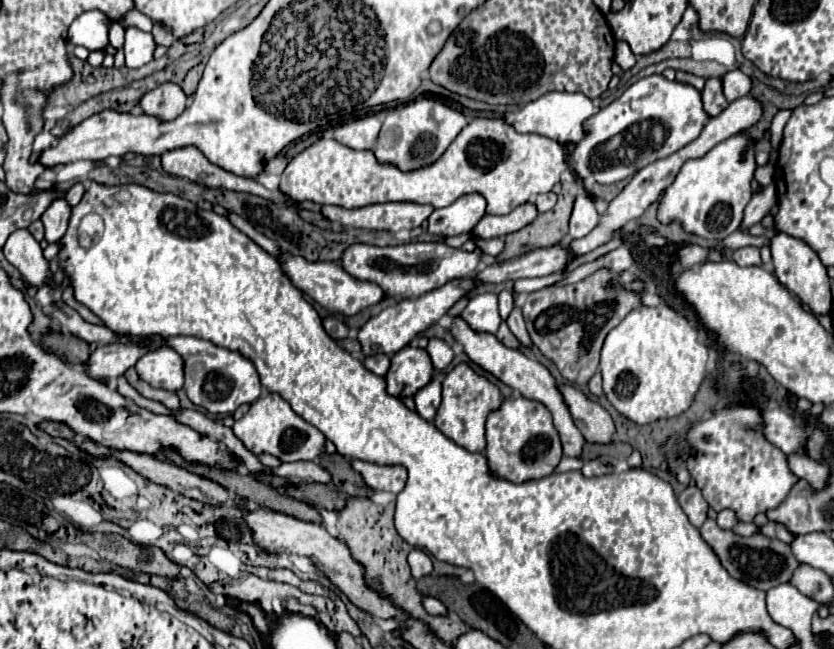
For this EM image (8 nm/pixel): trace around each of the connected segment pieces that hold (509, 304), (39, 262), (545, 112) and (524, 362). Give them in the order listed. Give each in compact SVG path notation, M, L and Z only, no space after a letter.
M503 290L499 294L499 316L503 320L507 320L511 310L513 310L513 294L511 294L511 290Z
M15 230L5 248L5 258L23 274L23 278L31 284L29 296L33 296L33 290L45 282L53 282L49 274L49 262L43 258L39 242L31 236L29 230Z
M549 92L545 96L541 96L535 102L525 104L521 110L515 112L505 112L503 120L513 126L517 132L533 132L533 134L541 134L547 136L555 142L561 144L573 144L579 142L585 132L583 132L583 122L585 118L597 114L597 106L593 106L593 102L589 98L585 98L585 94L569 94L569 92Z
M459 316L453 320L451 334L455 336L455 340L459 344L463 344L467 356L475 364L479 364L481 368L491 372L495 378L499 378L501 382L505 382L507 386L511 386L513 390L517 390L525 398L531 398L531 400L537 400L537 402L545 404L549 408L549 412L553 414L555 428L557 428L557 432L561 436L563 454L565 456L573 456L573 458L581 456L581 448L583 448L583 442L585 442L583 434L577 430L577 426L575 426L575 422L571 418L569 408L567 408L567 404L563 400L563 394L559 392L559 386L557 386L555 378L551 376L551 372L541 362L537 362L531 356L525 356L521 350L513 350L513 348L507 348L507 346L501 346L501 342L497 342L497 338L493 334L477 334L477 332L469 330L469 326L465 322L461 322Z

